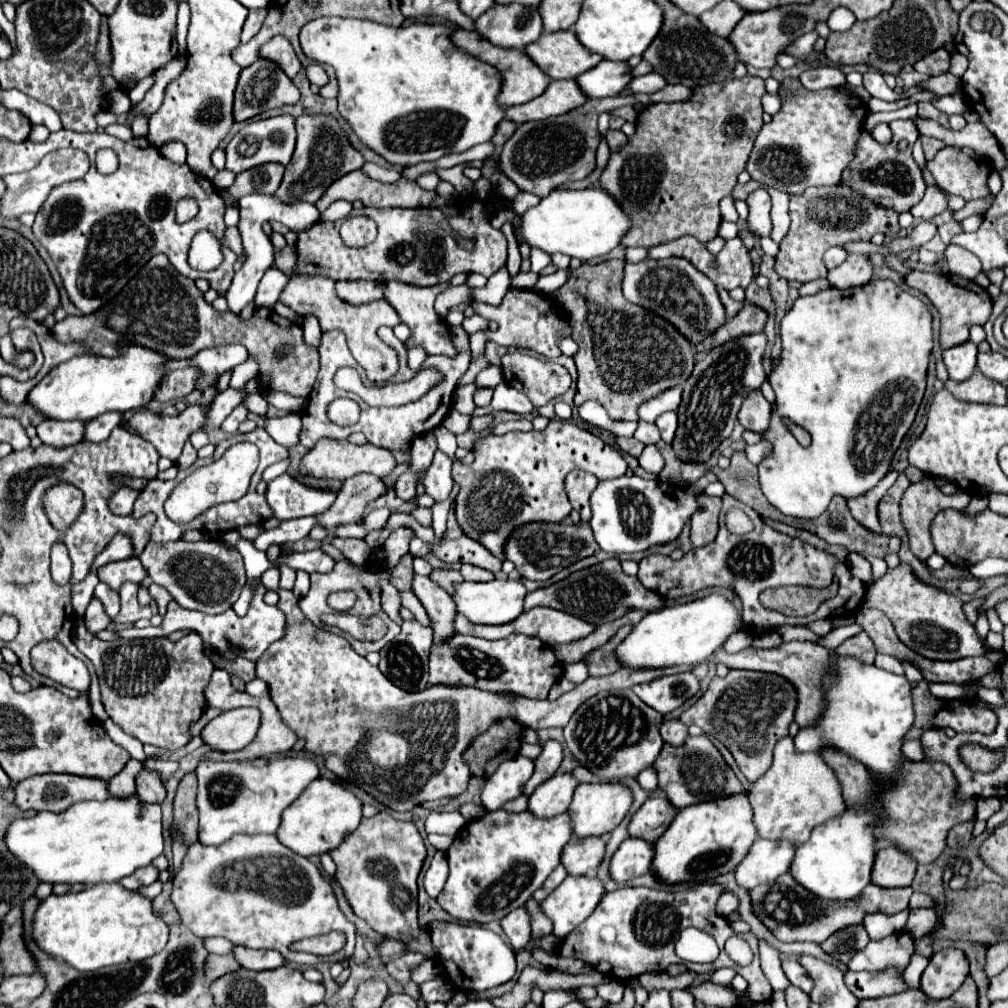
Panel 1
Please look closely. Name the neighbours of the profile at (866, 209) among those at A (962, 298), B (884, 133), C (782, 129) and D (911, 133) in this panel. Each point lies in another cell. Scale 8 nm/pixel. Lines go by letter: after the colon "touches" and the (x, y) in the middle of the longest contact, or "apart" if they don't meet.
A: apart
B: apart
C: touches (814, 186)
D: touches (869, 198)

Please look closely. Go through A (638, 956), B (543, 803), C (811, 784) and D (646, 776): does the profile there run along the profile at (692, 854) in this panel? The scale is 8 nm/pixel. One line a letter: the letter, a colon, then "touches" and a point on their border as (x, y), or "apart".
A: touches (705, 881)
B: apart
C: touches (753, 814)
D: apart

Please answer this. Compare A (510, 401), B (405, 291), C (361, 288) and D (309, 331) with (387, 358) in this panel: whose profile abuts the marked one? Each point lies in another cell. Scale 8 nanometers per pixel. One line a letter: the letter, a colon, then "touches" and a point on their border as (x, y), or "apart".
A: apart
B: touches (394, 308)
C: touches (351, 302)
D: touches (317, 319)

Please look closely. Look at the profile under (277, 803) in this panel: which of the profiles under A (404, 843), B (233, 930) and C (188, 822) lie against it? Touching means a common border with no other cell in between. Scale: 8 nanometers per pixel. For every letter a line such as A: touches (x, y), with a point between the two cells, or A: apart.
A: apart
B: touches (232, 837)
C: touches (196, 805)

